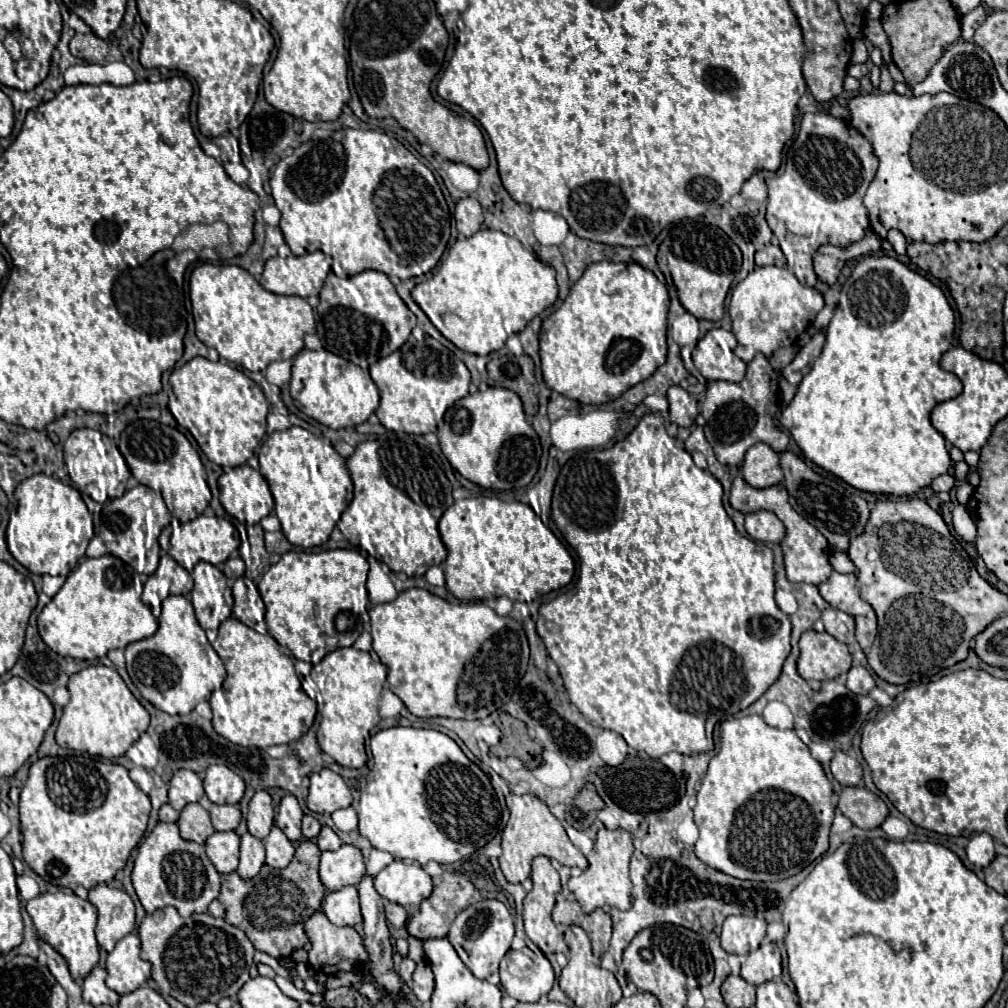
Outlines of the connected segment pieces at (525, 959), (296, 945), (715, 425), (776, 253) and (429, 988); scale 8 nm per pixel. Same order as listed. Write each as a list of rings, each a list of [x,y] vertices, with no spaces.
[[[528,947],[508,951],[500,963],[500,979],[504,991],[518,1001],[538,1001],[554,985],[554,969],[544,955],[536,955]]]
[[[302,839],[296,847],[296,855],[292,863],[276,871],[268,865],[256,875],[256,879],[240,879],[238,873],[222,875],[222,889],[218,901],[226,907],[226,921],[238,929],[242,929],[252,945],[258,951],[264,951],[272,957],[286,957],[296,949],[302,949],[308,941],[304,931],[304,921],[320,909],[320,903],[326,895],[326,887],[318,877],[320,849],[316,843]]]
[[[756,355],[748,363],[746,377],[740,383],[728,383],[728,381],[712,381],[708,383],[706,399],[702,403],[702,415],[706,419],[704,425],[704,435],[706,441],[712,445],[716,459],[726,465],[740,465],[744,459],[744,453],[756,445],[756,443],[766,443],[770,445],[776,453],[782,453],[788,447],[790,435],[782,433],[780,429],[774,427],[774,419],[768,413],[768,403],[772,401],[772,385],[776,383],[778,375],[774,373],[770,361],[766,355]]]
[[[768,245],[762,251],[756,253],[756,265],[764,267],[764,265],[776,265],[776,267],[784,267],[786,265],[786,257],[782,253],[782,249],[778,245]]]
[[[420,963],[414,971],[412,979],[412,991],[418,997],[420,1003],[428,1003],[434,993],[434,973],[428,963]]]

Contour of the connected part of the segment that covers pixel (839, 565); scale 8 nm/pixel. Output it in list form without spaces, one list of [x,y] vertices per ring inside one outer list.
[[[832,553],[830,563],[832,563],[834,571],[838,571],[838,573],[856,573],[856,567],[846,553]]]

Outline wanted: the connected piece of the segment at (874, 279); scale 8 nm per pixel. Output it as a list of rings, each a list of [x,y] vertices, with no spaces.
[[[868,255],[868,257],[858,261],[850,279],[842,287],[838,307],[834,311],[834,317],[832,317],[830,325],[828,325],[824,349],[822,349],[820,357],[814,361],[812,371],[800,381],[798,393],[792,399],[792,403],[782,411],[780,423],[790,431],[790,435],[794,437],[794,441],[798,443],[798,447],[802,449],[802,453],[808,461],[812,461],[818,467],[822,467],[824,471],[840,477],[842,481],[846,481],[854,489],[876,493],[876,495],[896,495],[896,497],[912,495],[912,493],[928,487],[938,475],[946,473],[952,465],[952,459],[950,459],[948,449],[946,449],[946,439],[932,427],[932,421],[930,421],[930,413],[938,403],[954,399],[962,391],[962,381],[956,375],[952,375],[950,371],[944,371],[940,367],[940,357],[950,347],[952,337],[954,337],[954,313],[952,313],[952,307],[948,305],[940,287],[936,287],[926,277],[910,271],[904,263],[900,263],[892,257],[872,257],[872,255]]]

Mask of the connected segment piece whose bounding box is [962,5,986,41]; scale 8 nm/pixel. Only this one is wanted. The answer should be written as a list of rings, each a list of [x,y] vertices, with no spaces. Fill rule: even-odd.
[[[982,5],[976,7],[974,11],[970,11],[970,13],[962,19],[962,37],[964,37],[966,41],[970,41],[972,35],[974,35],[974,31],[984,23],[984,19],[986,19],[986,11],[984,11]]]

